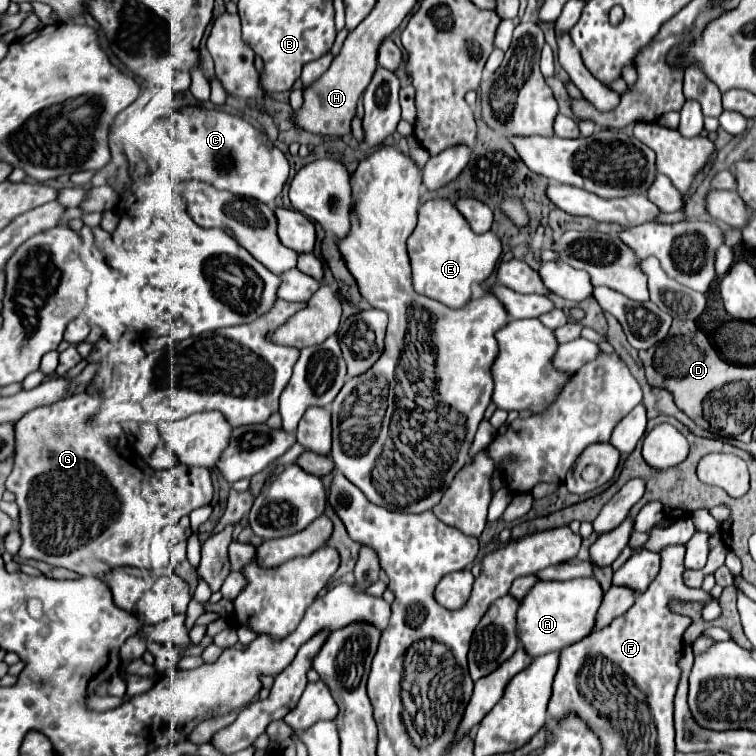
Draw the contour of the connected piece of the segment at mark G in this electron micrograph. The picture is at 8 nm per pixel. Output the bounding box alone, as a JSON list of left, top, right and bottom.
[5,394,213,576]

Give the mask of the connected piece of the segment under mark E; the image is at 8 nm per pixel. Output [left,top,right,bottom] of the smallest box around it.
[407,198,503,308]

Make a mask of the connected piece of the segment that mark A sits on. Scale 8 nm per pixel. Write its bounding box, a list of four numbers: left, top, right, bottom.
[517,578,603,656]

